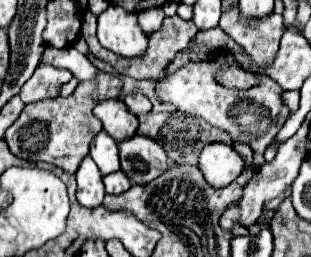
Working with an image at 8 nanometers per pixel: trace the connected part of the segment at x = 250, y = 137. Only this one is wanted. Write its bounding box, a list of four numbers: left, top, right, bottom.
[155,52,289,168]

